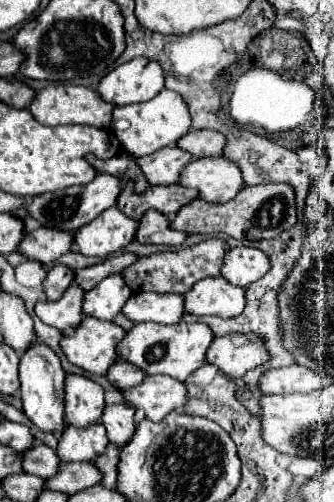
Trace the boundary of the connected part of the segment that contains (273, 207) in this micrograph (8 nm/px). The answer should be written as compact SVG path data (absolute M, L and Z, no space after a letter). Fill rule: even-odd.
M264 183L254 187L244 187L232 201L214 205L202 199L194 199L192 203L184 205L176 217L172 217L172 227L182 229L188 233L226 233L236 239L274 239L282 231L296 225L296 201L294 201L294 189L286 183Z

